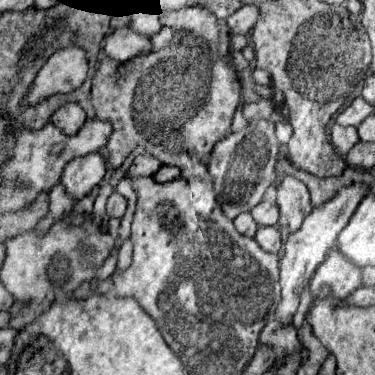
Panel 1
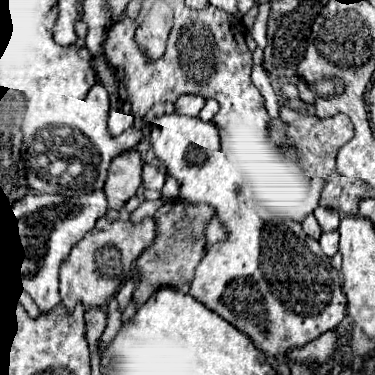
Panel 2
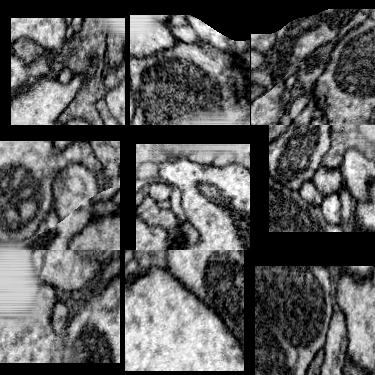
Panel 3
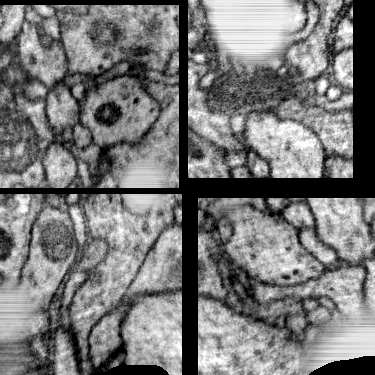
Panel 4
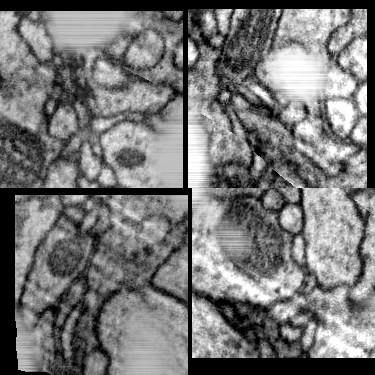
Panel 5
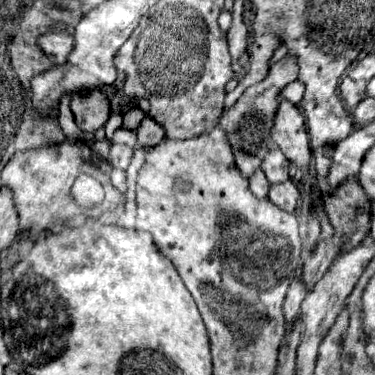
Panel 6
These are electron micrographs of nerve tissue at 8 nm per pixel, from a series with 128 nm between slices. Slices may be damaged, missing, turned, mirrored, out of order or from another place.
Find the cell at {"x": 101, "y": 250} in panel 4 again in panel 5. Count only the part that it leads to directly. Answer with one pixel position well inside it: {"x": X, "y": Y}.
{"x": 74, "y": 297}

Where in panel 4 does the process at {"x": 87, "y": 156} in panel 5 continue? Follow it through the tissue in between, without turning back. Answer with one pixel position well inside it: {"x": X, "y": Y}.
{"x": 82, "y": 138}

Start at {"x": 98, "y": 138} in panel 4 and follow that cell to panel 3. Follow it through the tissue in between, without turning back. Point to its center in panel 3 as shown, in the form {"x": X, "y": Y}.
{"x": 276, "y": 307}

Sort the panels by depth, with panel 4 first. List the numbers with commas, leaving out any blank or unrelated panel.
4, 5, 2, 3, 1, 6

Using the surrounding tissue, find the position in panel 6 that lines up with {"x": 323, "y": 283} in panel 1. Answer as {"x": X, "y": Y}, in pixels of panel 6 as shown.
{"x": 345, "y": 240}

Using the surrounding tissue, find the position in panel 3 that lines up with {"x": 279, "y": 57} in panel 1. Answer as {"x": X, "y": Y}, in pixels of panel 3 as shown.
{"x": 326, "y": 64}

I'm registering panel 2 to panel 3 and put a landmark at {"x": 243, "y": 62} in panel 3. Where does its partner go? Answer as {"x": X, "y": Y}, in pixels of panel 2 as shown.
{"x": 238, "y": 1}

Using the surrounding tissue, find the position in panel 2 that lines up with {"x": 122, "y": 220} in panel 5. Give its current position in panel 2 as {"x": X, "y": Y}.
{"x": 159, "y": 235}

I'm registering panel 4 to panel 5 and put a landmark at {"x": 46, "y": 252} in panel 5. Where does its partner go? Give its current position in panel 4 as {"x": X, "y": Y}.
{"x": 44, "y": 225}

